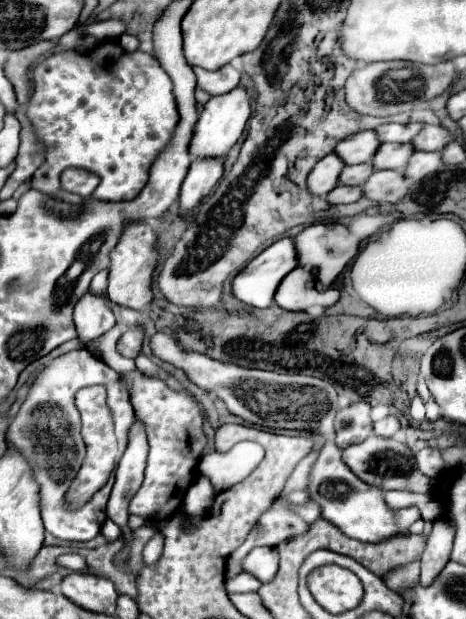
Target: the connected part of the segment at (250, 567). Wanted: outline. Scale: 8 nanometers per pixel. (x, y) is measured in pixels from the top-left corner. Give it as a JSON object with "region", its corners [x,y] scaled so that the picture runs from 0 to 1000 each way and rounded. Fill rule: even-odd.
{"region":[[[545,885],[524,905],[524,924],[545,927],[558,940],[579,940],[597,924],[597,889]]]}

